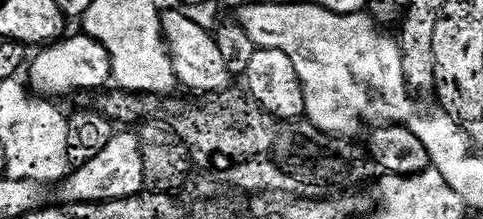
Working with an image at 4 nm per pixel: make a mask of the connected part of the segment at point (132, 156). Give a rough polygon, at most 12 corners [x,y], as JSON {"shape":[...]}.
{"shape":[[119,130],[62,181],[59,200],[129,198],[145,188],[143,146]]}

